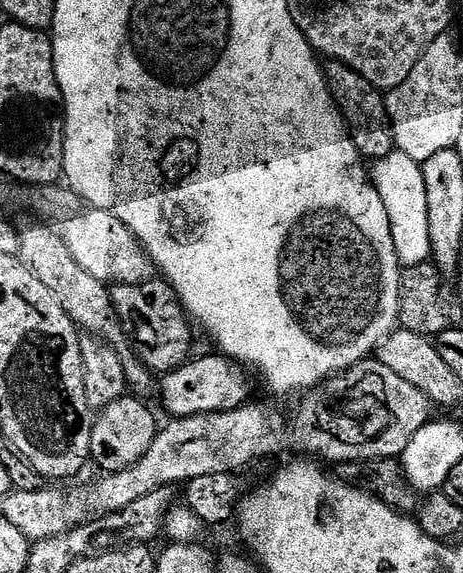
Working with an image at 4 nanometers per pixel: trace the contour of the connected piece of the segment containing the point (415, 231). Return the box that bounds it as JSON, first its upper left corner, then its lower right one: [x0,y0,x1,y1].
[371,152,435,268]

